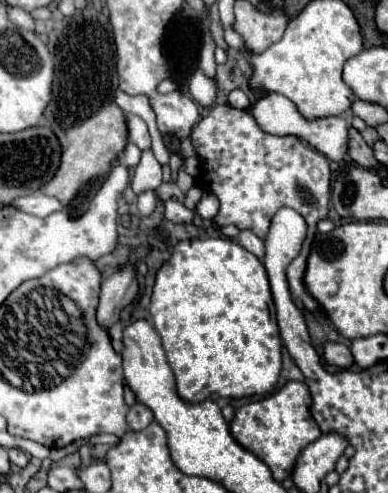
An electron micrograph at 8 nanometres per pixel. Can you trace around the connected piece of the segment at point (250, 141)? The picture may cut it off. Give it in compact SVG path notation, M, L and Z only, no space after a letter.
M227 103L225 105L213 105L209 109L209 113L193 127L191 143L195 147L195 153L197 153L199 161L203 163L203 171L205 171L203 183L205 183L205 189L211 191L219 199L219 203L221 203L221 209L219 209L217 217L213 219L215 225L219 225L219 227L235 225L237 229L251 229L257 237L265 237L265 233L269 229L269 221L281 209L281 205L283 207L291 207L291 209L299 211L299 215L305 217L305 221L309 225L307 239L303 243L301 253L287 267L287 279L289 279L291 293L305 305L305 309L309 313L321 313L321 305L307 291L303 277L305 277L305 271L307 271L307 259L309 259L309 253L311 253L311 243L313 243L313 237L317 233L317 223L321 219L325 219L327 211L329 211L329 197L331 197L329 179L331 179L331 173L329 173L327 157L321 155L319 151L315 151L313 147L309 147L307 143L303 143L297 137L291 137L291 135L275 137L275 135L263 133L257 127L255 119L249 115L249 111L235 109L235 107L227 105Z

